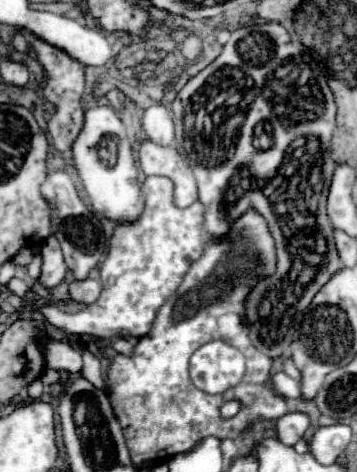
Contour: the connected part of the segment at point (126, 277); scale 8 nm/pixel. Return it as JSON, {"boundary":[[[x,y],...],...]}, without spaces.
{"boundary":[[[147,176],[141,192],[145,208],[139,220],[119,224],[113,230],[107,260],[101,266],[103,292],[97,302],[83,310],[69,314],[57,306],[43,304],[39,312],[57,330],[67,336],[95,336],[111,340],[111,336],[135,336],[141,338],[149,332],[161,304],[175,294],[187,268],[203,256],[205,228],[203,228],[203,206],[195,204],[185,210],[173,202],[175,184],[167,176]]]}

